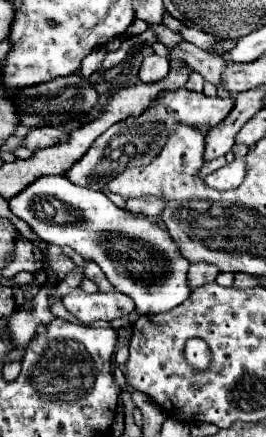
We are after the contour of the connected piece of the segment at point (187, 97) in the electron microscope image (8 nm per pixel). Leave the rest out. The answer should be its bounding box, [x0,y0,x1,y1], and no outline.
[65,89,235,191]

